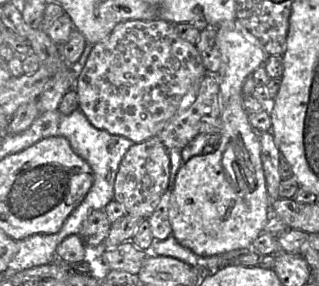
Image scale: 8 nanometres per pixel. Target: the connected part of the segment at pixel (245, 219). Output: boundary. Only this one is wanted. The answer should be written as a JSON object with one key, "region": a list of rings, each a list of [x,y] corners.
{"region":[[[236,21],[235,28],[217,28],[217,43],[222,55],[222,65],[216,75],[219,81],[221,141],[214,153],[194,156],[180,167],[170,198],[171,236],[185,248],[203,257],[251,248],[271,216],[270,198],[261,161],[259,133],[249,123],[249,113],[243,107],[242,93],[245,79],[265,64],[268,55],[258,40]]]}

